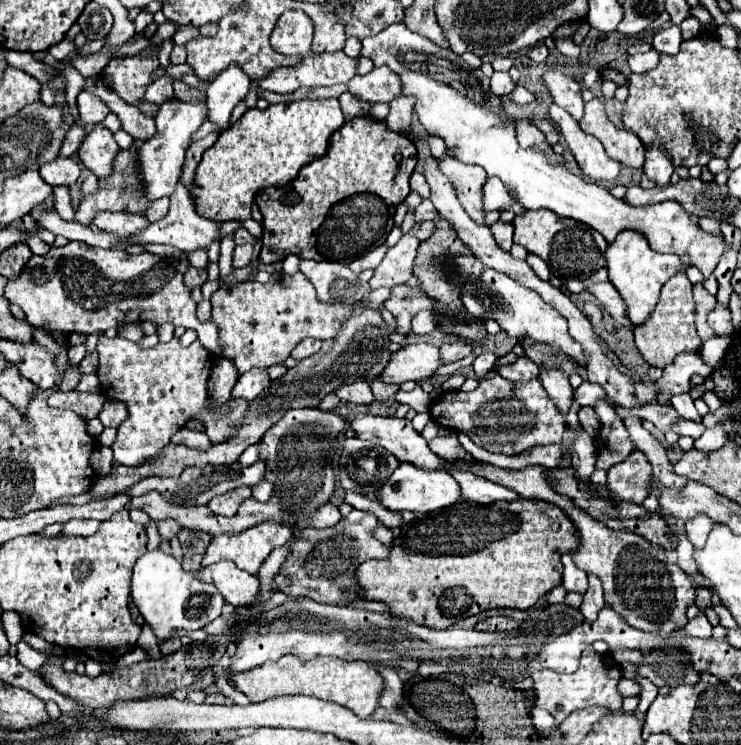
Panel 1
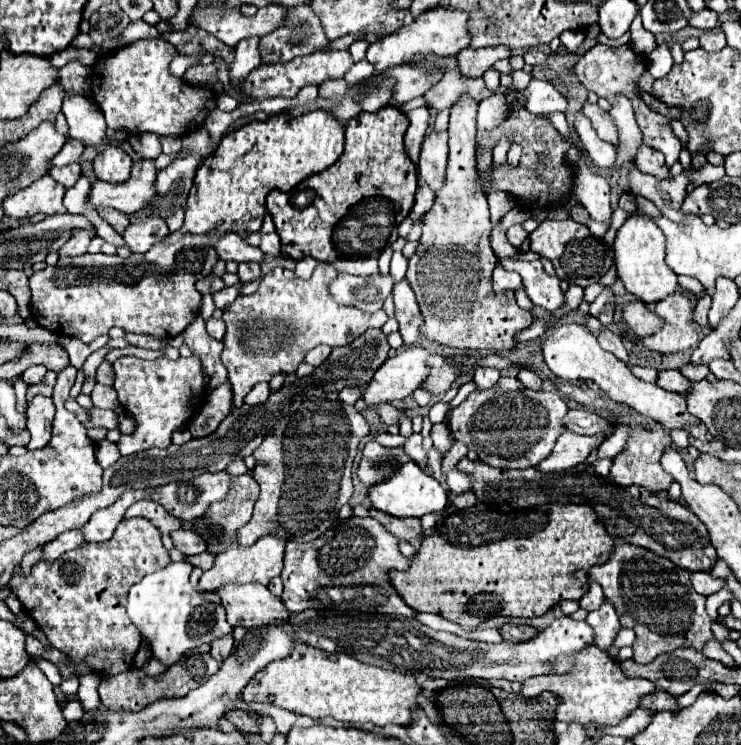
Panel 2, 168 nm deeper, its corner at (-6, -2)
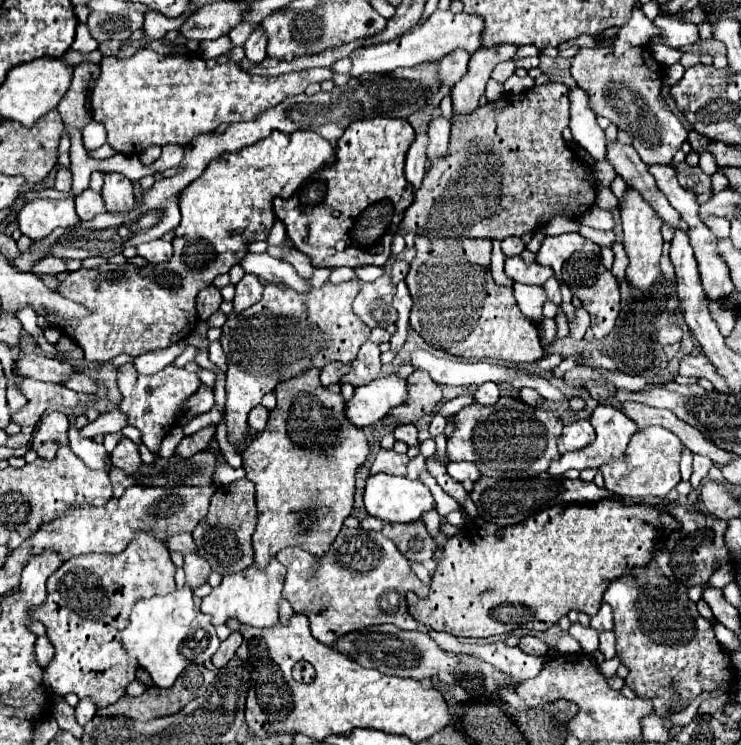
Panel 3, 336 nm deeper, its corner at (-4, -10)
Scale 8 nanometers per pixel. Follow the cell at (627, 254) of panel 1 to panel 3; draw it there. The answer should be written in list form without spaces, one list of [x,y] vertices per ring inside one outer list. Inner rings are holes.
[[[626,187],[626,193],[620,201],[620,213],[622,213],[622,227],[624,227],[624,247],[630,259],[630,265],[626,269],[626,277],[628,281],[636,287],[646,291],[660,275],[660,255],[662,255],[662,225],[664,221],[658,217],[658,213],[652,209],[652,205],[634,189],[634,187]]]

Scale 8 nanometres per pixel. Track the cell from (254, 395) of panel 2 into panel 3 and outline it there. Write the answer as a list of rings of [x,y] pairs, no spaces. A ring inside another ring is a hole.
[[[258,405],[256,411],[250,411],[248,421],[250,421],[250,427],[252,427],[256,433],[262,433],[264,427],[266,427],[266,421],[268,421],[268,409],[262,407],[262,405]]]

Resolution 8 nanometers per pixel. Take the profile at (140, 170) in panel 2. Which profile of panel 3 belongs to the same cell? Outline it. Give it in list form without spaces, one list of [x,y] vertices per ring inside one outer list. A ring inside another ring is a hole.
[[[90,189],[82,191],[74,201],[76,201],[76,213],[78,213],[78,217],[80,217],[82,221],[90,221],[90,219],[94,219],[98,213],[104,213],[104,211],[106,211],[100,193],[94,193],[94,191],[90,191]]]

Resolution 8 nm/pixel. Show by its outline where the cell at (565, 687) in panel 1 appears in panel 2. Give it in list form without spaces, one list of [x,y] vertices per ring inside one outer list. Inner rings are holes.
[[[588,645],[584,651],[578,651],[574,669],[566,675],[538,675],[524,681],[522,695],[532,699],[542,691],[550,691],[558,697],[556,719],[564,723],[582,723],[582,725],[618,725],[624,721],[636,707],[640,697],[654,691],[654,685],[648,679],[626,677],[620,669],[620,663],[610,657],[606,651],[596,645]]]

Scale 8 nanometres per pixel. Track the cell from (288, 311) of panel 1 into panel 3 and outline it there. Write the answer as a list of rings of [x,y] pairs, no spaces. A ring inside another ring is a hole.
[[[348,281],[340,284],[326,283],[320,289],[312,289],[308,295],[294,293],[290,287],[278,287],[268,283],[264,287],[264,297],[250,309],[242,313],[228,315],[222,327],[222,349],[228,357],[226,371],[226,433],[232,445],[240,445],[250,435],[248,413],[260,403],[260,399],[270,393],[280,381],[302,375],[310,367],[324,367],[328,363],[352,363],[358,355],[358,349],[370,335],[370,327],[360,321],[352,310],[352,302],[361,290],[360,281]]]

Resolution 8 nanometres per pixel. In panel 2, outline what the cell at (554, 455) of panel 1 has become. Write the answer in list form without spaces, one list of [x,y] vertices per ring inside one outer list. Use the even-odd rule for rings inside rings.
[[[564,431],[560,435],[560,439],[556,441],[552,453],[546,459],[542,459],[536,465],[536,469],[540,473],[556,473],[556,471],[566,471],[570,467],[576,467],[578,463],[586,461],[592,447],[598,447],[606,439],[606,435],[610,435],[610,433],[584,437],[584,435],[576,435],[572,431]]]

